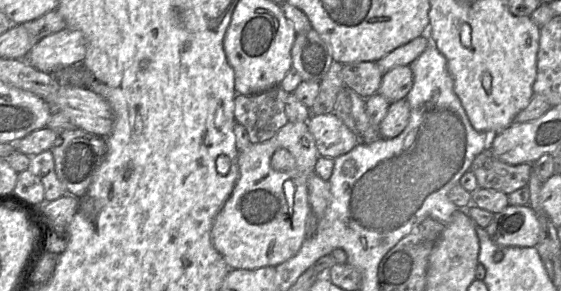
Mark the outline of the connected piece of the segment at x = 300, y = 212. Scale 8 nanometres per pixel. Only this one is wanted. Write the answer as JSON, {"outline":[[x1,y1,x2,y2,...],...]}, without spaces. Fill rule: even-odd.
{"outline":[[290,121,270,140,251,143,238,153,238,180,211,228,212,243,230,270,276,267,299,252,307,238,306,224,312,212,307,181,315,173,319,157,307,122],[278,149,290,152,296,162,294,169,280,172,271,167,271,157]]}

